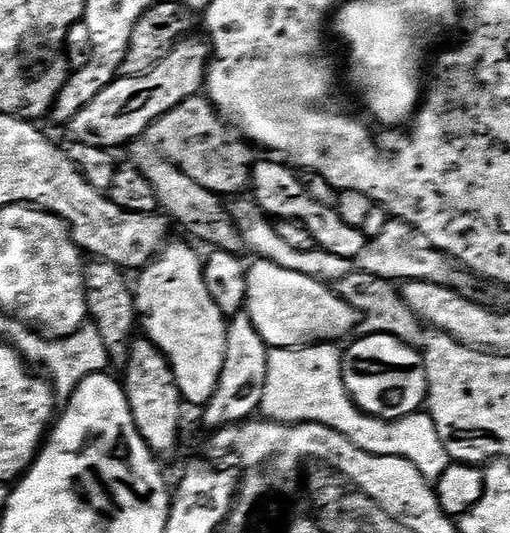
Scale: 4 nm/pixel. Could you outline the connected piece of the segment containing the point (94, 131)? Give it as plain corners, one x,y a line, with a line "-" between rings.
187,37
175,45
160,61
143,75
122,75
108,85
108,89
100,89
80,113
68,125
73,142
84,145
96,145
107,149
115,149
123,143
129,145
136,139
145,136
146,131
168,109
176,109
180,101
188,101
188,97
199,94
206,81
206,69
212,58
212,48
205,38

